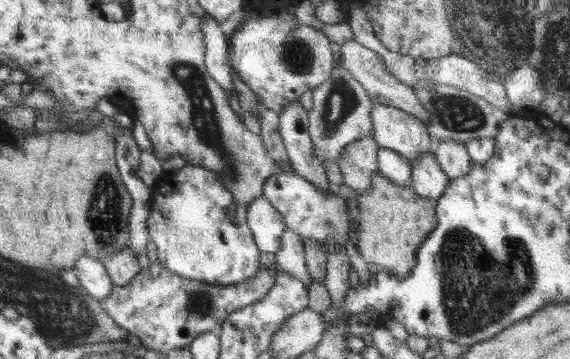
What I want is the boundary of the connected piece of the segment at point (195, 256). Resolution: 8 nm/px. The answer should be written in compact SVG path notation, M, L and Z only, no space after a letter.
M187 163L175 176L181 184L175 186L179 200L157 200L152 201L148 222L149 238L155 243L157 260L173 274L179 276L213 283L214 285L236 285L251 278L260 268L260 250L255 244L254 238L247 226L247 207L236 206L237 216L234 220L227 217L227 207L233 204L233 196L229 190L219 182L217 174L211 170L205 170L194 164Z

